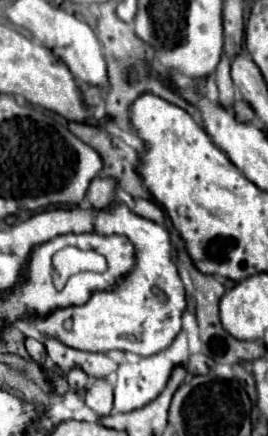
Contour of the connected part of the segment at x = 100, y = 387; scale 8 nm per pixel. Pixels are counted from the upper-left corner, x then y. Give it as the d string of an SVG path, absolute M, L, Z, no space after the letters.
M96 380L84 396L88 408L92 408L100 416L108 416L112 412L112 386L106 380Z

